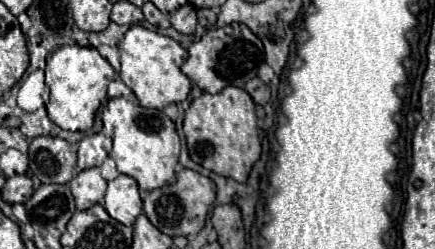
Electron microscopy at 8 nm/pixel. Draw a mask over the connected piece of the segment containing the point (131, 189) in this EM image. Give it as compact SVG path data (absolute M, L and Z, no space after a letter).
M119 174L115 180L109 182L103 206L113 220L119 220L125 226L133 226L135 218L143 210L137 182L131 176Z

